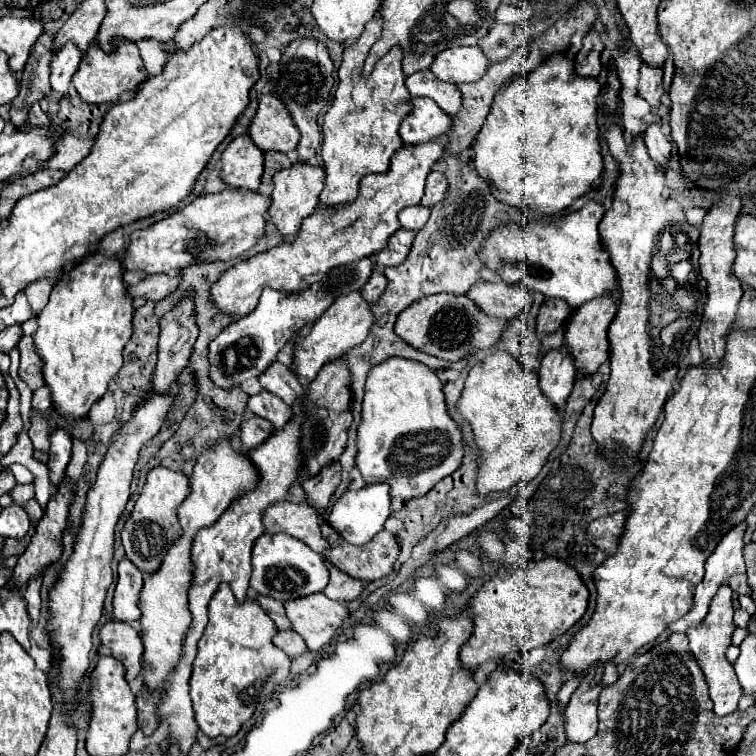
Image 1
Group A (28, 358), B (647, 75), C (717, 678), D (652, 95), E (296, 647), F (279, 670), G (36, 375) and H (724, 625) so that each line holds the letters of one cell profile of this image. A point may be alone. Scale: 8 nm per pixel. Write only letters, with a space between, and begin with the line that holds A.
A G
B D
C H
E
F

